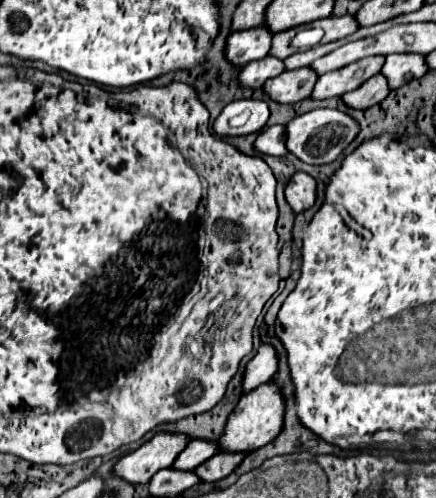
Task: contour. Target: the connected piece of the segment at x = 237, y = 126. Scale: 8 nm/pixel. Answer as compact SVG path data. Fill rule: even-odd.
M236 100L214 120L214 132L218 136L248 136L262 130L268 116L270 110L262 100Z

